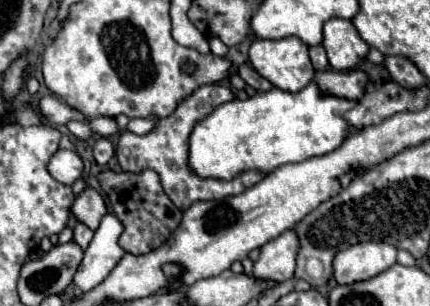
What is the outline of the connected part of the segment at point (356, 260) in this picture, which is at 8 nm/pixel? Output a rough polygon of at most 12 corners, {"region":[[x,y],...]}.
{"region":[[357,243],[333,261],[339,285],[389,269],[397,249]]}

